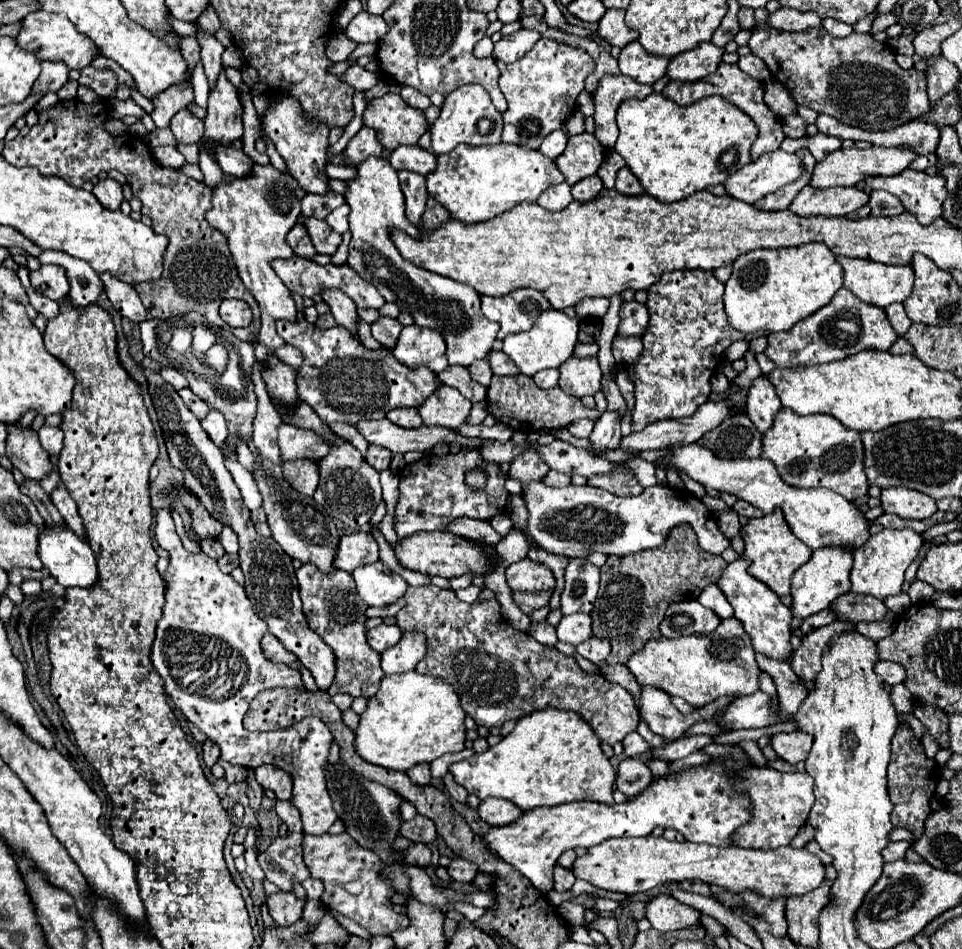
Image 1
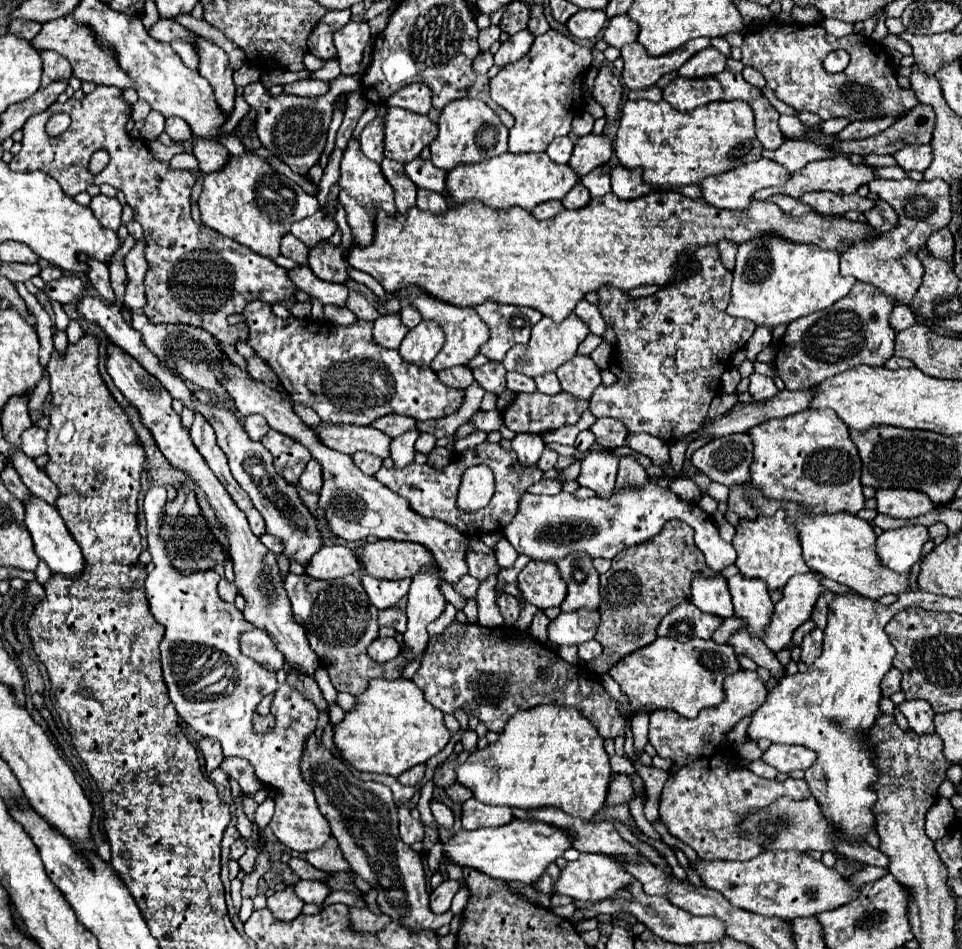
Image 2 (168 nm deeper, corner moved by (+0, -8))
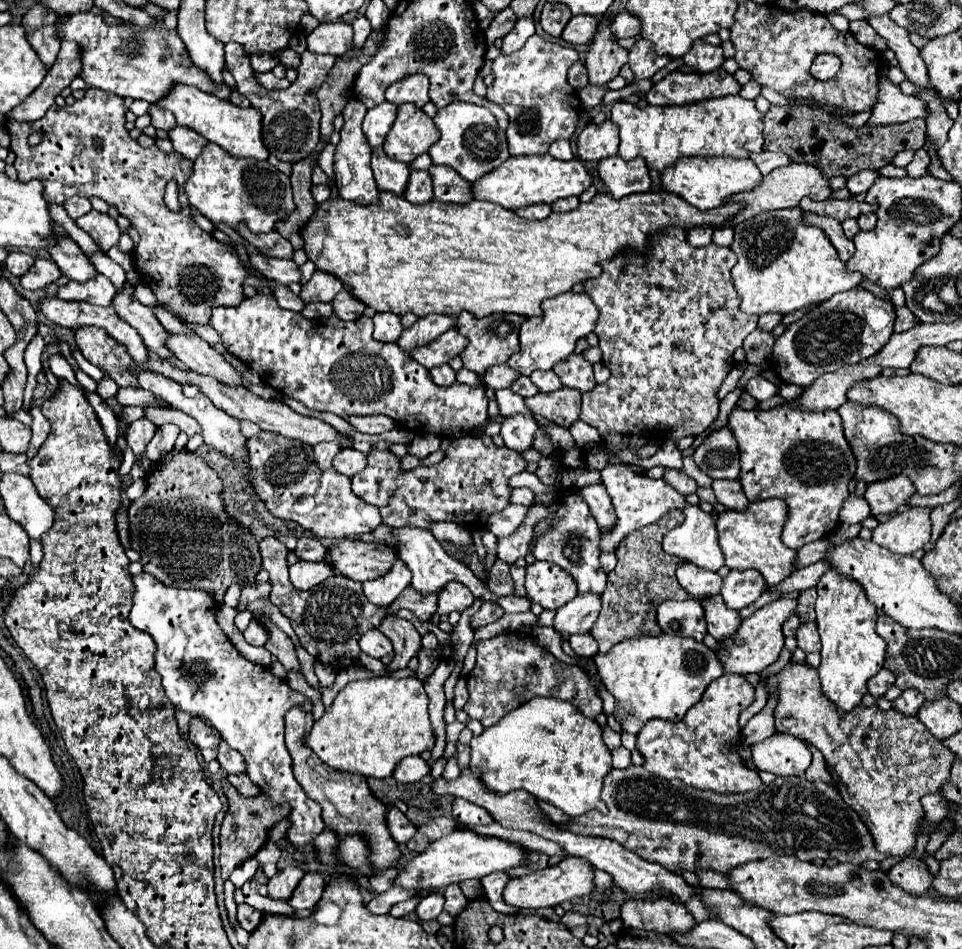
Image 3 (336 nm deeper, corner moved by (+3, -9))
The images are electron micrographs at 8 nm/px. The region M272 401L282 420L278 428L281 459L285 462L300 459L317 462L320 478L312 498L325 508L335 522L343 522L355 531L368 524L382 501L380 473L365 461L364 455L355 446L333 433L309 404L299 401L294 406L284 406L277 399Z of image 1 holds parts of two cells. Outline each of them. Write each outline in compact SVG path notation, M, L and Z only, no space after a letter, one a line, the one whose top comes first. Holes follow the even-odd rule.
M272 399L272 401L277 409L278 416L281 416L282 422L291 424L293 427L309 429L317 434L318 439L325 440L330 445L326 456L317 462L320 478L312 498L322 508L325 508L335 522L343 522L346 527L355 529L355 531L368 524L374 514L373 512L375 512L375 508L382 501L382 487L381 483L379 483L380 473L365 461L364 455L361 455L355 446L345 438L340 438L333 433L329 429L329 425L325 424L317 416L313 408L309 407L309 404L299 401L294 406L284 406L277 399Z
M282 422L278 428L278 448L283 461L308 459L320 461L329 452L330 445L318 439L315 432Z

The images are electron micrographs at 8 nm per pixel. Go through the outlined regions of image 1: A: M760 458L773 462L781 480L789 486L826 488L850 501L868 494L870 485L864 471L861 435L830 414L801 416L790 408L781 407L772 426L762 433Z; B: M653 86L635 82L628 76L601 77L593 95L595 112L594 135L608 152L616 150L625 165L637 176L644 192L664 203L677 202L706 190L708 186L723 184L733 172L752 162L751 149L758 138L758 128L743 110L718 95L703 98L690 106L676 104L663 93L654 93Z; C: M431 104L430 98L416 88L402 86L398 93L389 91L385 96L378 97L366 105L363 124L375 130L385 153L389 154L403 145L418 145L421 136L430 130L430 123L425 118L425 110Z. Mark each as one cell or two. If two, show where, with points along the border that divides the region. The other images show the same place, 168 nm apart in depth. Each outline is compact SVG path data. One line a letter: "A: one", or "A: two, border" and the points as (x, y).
A: one
B: two, border (653, 93), (642, 98), (629, 97), (618, 106), (615, 112), (618, 133), (614, 149)
C: two, border (398, 93), (412, 107), (424, 111)

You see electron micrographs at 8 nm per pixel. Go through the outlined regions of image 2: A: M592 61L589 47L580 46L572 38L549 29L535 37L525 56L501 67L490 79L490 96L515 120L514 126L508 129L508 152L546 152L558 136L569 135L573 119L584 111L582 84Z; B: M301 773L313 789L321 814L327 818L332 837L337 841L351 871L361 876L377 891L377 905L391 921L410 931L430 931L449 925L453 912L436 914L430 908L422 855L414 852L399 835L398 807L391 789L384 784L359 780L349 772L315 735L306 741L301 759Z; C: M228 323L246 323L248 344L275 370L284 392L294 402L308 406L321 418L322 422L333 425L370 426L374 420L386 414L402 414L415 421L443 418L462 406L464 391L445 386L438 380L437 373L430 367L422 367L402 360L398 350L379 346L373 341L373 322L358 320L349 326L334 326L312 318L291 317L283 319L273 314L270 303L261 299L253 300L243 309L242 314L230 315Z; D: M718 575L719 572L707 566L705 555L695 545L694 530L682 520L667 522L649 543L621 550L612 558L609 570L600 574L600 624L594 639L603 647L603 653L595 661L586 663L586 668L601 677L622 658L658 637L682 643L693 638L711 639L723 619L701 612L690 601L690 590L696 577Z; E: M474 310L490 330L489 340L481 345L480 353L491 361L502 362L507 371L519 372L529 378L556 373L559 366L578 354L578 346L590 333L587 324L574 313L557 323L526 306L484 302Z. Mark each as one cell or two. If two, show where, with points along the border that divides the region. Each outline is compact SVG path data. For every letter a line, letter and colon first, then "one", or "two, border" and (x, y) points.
A: one
B: one
C: one
D: two, border (689, 601), (679, 603), (660, 620), (655, 631), (658, 636)
E: two, border (544, 317), (530, 329), (528, 341), (524, 344), (514, 345), (505, 354), (502, 361)

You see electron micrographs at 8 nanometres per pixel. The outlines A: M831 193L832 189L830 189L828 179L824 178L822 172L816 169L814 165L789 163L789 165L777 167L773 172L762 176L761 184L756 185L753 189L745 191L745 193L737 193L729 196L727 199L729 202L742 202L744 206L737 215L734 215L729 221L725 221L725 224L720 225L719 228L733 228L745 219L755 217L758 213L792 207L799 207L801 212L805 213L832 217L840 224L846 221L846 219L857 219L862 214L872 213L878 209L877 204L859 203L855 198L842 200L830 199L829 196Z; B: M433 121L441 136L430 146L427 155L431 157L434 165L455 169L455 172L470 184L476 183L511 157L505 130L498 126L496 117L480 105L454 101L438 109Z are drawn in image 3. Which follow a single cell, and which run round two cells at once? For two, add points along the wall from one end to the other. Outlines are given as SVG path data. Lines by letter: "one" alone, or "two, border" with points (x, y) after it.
A: two, border (829, 198), (818, 201), (805, 196), (799, 202), (799, 206)
B: one

